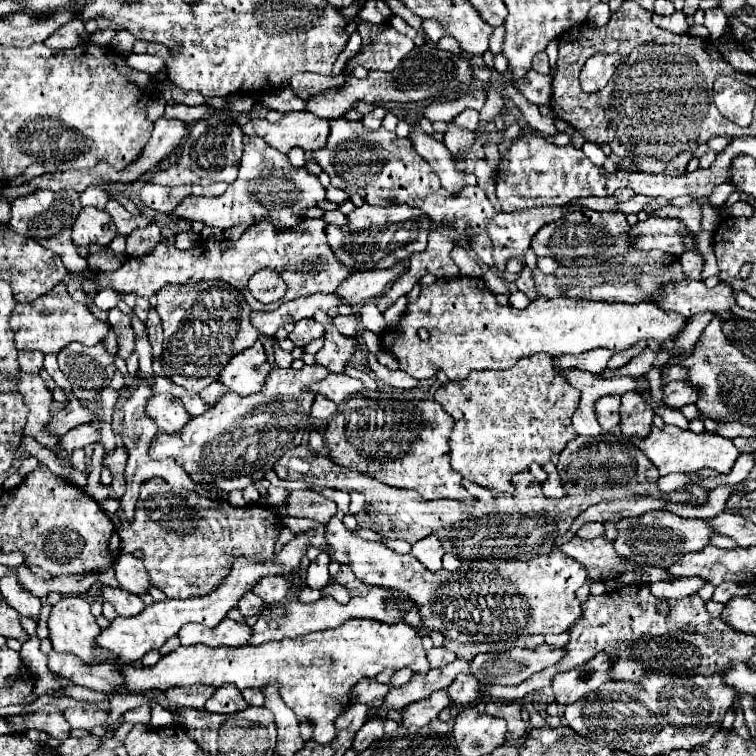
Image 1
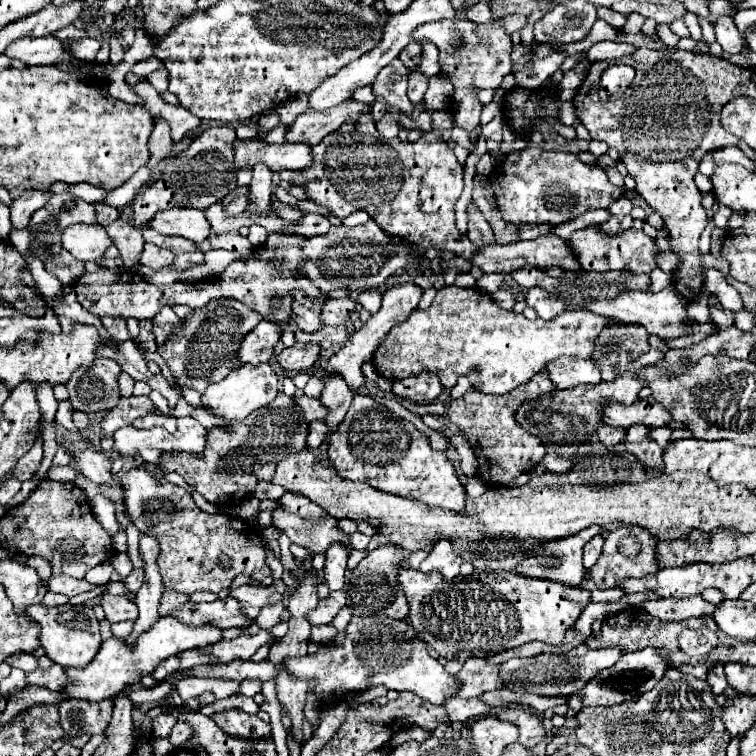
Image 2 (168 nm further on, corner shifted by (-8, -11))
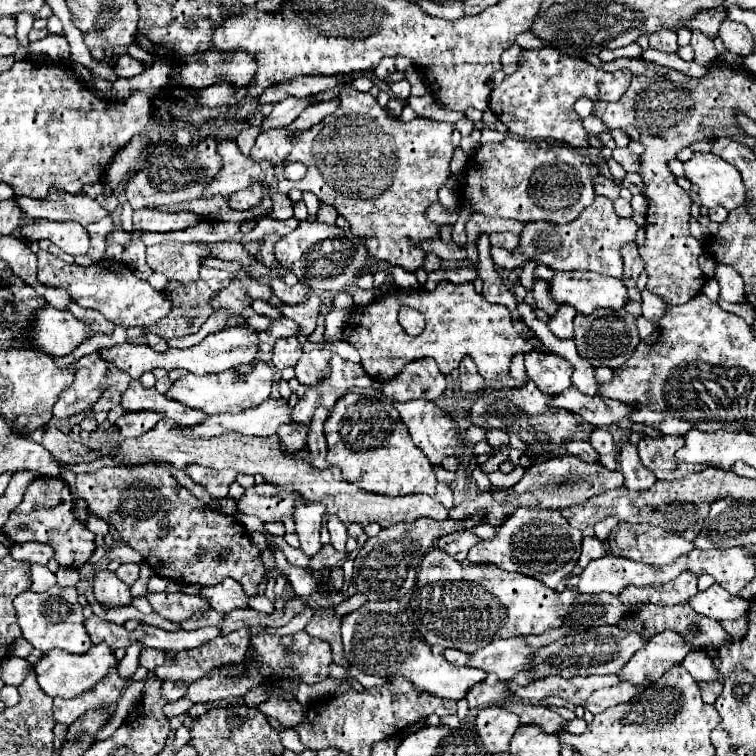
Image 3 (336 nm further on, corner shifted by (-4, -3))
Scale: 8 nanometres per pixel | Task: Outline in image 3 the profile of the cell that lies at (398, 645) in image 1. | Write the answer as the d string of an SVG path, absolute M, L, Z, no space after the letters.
M397 600L387 602L367 602L359 610L343 616L341 624L343 644L351 644L357 648L357 668L367 674L375 674L381 678L405 676L417 688L427 690L445 700L461 700L467 696L469 688L483 682L487 674L479 668L471 666L453 666L443 656L435 656L431 648L419 642L407 622L407 612Z

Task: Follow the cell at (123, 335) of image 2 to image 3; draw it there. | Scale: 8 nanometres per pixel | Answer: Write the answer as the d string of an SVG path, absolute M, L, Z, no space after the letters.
M69 304L67 310L69 310L75 318L83 320L85 324L89 324L95 332L113 332L113 330L115 330L115 326L111 326L99 312L93 312L93 310L89 310L89 308L81 308L79 304Z

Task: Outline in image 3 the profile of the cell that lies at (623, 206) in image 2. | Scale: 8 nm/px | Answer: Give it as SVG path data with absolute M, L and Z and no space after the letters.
M597 174L597 176L593 178L593 188L595 188L597 194L603 194L603 196L607 196L609 200L615 200L615 198L619 198L621 184L619 184L617 180L613 180L613 178L607 178L607 176L603 176L603 174Z

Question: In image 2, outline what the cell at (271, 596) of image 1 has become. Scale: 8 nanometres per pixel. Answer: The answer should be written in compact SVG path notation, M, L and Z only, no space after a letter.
M239 586L239 588L231 588L231 596L237 598L243 606L243 612L249 618L257 618L263 606L269 604L277 604L283 600L283 594L279 594L273 588L259 588L259 586Z

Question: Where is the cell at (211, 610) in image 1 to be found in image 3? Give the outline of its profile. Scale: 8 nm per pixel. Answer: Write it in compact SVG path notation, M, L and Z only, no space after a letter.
M105 642L91 646L89 652L85 654L67 654L63 650L47 650L43 654L43 658L33 666L35 674L37 674L37 682L41 686L41 690L55 698L75 698L79 694L83 694L85 690L91 690L99 680L103 680L109 672L109 666L115 666L117 660L113 656L113 652L109 650L109 646Z

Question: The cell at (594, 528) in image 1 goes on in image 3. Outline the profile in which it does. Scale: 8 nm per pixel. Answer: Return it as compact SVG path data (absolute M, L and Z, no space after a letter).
M583 538L583 552L581 552L581 558L579 558L579 566L585 568L591 560L597 560L605 554L605 548L603 544L599 542L599 538Z

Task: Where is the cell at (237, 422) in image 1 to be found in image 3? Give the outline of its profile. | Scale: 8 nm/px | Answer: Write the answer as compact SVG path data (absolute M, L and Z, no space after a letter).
M191 466L187 468L187 474L215 498L219 496L225 498L229 492L229 484L237 476L237 472L233 470L215 470L215 468L205 468L205 466Z

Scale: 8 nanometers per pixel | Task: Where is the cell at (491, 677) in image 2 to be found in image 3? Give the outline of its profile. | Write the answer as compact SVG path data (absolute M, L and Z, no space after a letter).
M523 636L517 638L499 638L493 640L489 646L477 650L469 656L469 666L481 668L487 674L497 674L499 680L511 680L517 672L529 670L533 672L531 656L535 654L535 648L527 646Z

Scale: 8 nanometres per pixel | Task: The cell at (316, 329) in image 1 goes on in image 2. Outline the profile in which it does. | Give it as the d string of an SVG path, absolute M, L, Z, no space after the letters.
M297 342L291 348L285 348L279 356L277 362L287 368L287 370L295 370L295 372L303 372L303 370L311 370L313 364L317 362L321 354L321 346L319 344L301 344Z

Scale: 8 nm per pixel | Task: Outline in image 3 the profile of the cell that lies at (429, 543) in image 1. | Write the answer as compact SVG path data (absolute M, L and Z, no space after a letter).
M455 532L437 540L437 548L443 548L455 560L465 560L467 552L479 542L481 538L473 532Z

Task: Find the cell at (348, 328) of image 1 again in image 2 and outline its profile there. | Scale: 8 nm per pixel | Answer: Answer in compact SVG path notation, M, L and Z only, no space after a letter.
M343 324L323 327L311 334L307 334L300 329L295 332L296 341L304 344L320 344L323 341L329 341L331 344L345 344L347 336L349 336L349 332Z

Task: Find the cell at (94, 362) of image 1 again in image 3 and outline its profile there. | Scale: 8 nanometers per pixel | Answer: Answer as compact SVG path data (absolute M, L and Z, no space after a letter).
M99 354L83 356L81 360L73 362L71 368L75 380L59 396L53 408L55 418L69 418L79 412L85 412L89 406L93 406L99 400L107 380L107 362L103 362Z

